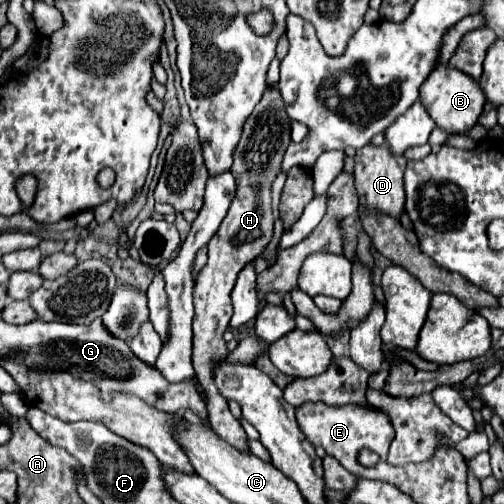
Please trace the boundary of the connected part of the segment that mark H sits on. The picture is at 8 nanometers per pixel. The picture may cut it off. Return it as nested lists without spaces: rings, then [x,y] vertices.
[[[267,86],[267,90],[263,92],[263,98],[255,106],[255,112],[251,112],[251,116],[243,124],[243,134],[235,150],[235,162],[231,166],[231,174],[237,180],[237,192],[235,192],[235,198],[231,202],[231,208],[225,220],[221,222],[219,230],[207,244],[209,262],[199,272],[195,292],[193,292],[195,294],[193,368],[203,388],[203,394],[207,398],[209,424],[223,440],[227,440],[231,446],[239,450],[247,450],[247,436],[239,420],[231,414],[227,400],[215,388],[213,370],[215,370],[215,360],[225,360],[227,356],[223,332],[227,330],[231,314],[233,314],[231,290],[235,286],[237,274],[249,262],[253,262],[263,252],[263,248],[267,248],[267,244],[271,242],[271,236],[273,236],[271,186],[275,178],[279,176],[279,164],[283,162],[283,152],[287,150],[289,142],[291,142],[291,120],[287,116],[287,110],[283,108],[283,98],[279,96],[277,86]]]

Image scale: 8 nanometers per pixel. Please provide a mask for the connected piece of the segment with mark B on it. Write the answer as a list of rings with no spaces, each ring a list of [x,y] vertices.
[[[439,64],[431,76],[427,78],[427,82],[421,86],[421,102],[427,108],[427,112],[433,116],[435,124],[445,130],[447,134],[457,134],[457,132],[469,132],[475,124],[477,118],[481,116],[483,104],[487,102],[487,98],[483,96],[483,90],[479,88],[479,84],[475,80],[471,80],[471,76],[459,72],[457,68],[451,68],[449,64]]]

